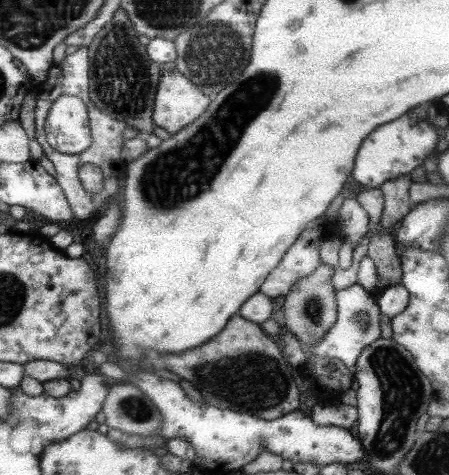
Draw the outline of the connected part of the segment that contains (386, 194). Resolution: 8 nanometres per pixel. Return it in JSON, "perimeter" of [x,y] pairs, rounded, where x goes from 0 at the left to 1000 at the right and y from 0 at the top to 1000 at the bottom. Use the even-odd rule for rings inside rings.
{"perimeter":[[[900,366],[878,379],[860,379],[851,392],[844,392],[857,425],[844,476],[855,484],[895,465],[927,436],[929,427],[913,421],[911,404],[918,385],[913,368]]]}

